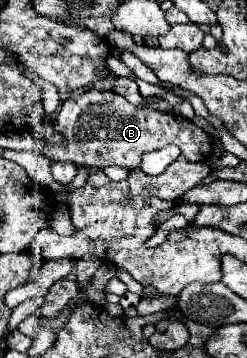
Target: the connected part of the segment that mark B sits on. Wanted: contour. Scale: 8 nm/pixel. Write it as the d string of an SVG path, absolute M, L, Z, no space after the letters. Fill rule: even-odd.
M84 91L80 97L64 101L54 131L64 137L64 143L52 143L42 139L40 133L32 133L42 141L42 147L36 149L38 155L50 161L66 161L74 165L90 165L90 167L106 167L120 165L126 169L140 167L142 155L148 151L162 149L164 145L180 147L182 155L188 161L208 161L212 153L212 139L200 131L192 121L180 119L174 113L152 111L146 107L134 107L124 97L112 91Z

